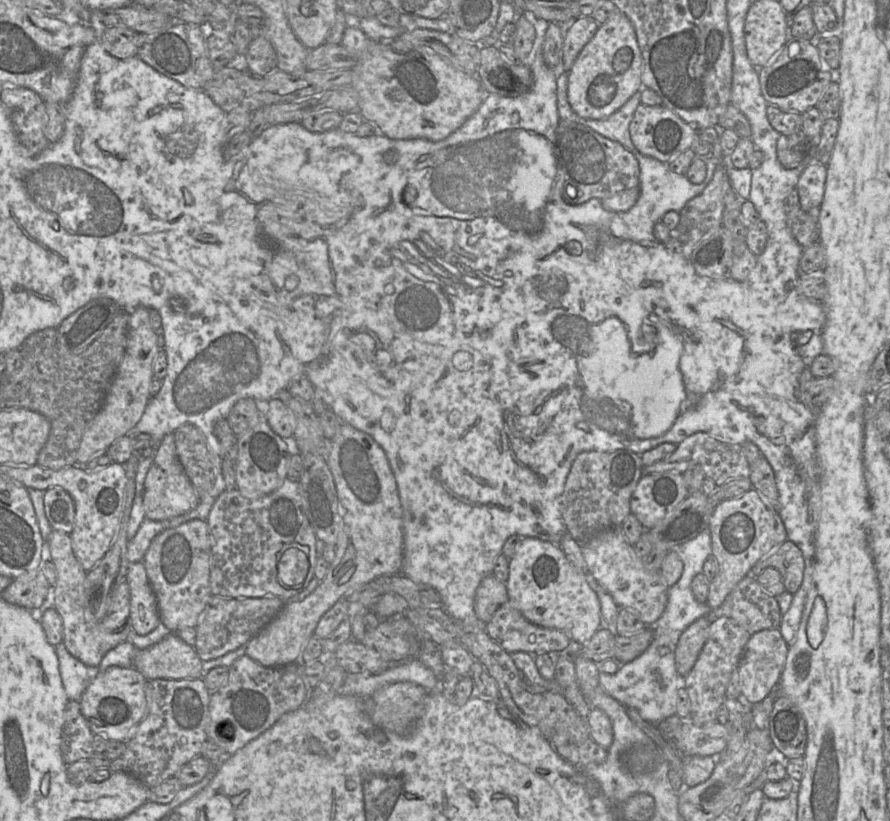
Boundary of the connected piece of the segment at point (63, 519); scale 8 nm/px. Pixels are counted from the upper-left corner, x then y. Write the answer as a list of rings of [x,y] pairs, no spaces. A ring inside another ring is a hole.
[[[60,486],[45,490],[44,509],[53,530],[71,534],[74,528],[75,504],[66,490]]]

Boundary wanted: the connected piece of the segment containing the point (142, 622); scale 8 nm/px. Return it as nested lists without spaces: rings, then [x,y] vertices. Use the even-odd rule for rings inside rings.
[[[143,561],[130,563],[126,574],[130,589],[132,631],[144,636],[160,623],[155,593],[148,580]]]

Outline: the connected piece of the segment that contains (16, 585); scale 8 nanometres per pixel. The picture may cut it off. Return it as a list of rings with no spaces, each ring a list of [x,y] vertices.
[[[40,568],[14,579],[1,592],[1,596],[9,604],[23,607],[31,612],[38,612],[45,608],[49,586]]]

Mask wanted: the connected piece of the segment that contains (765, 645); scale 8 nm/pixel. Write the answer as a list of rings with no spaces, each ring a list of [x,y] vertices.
[[[779,628],[764,629],[752,634],[744,648],[738,665],[741,696],[750,703],[762,701],[779,684],[789,644],[783,639]]]

